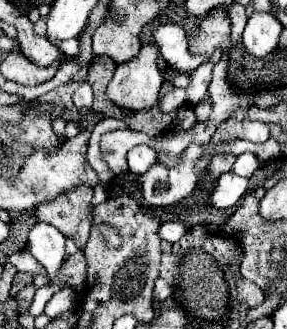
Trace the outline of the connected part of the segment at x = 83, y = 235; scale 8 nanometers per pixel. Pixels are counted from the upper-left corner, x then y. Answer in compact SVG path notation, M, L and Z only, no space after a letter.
M79 185L47 203L41 203L37 207L37 221L55 225L63 235L75 237L79 247L85 247L89 237L87 205L91 203L91 197L93 197L93 187Z

